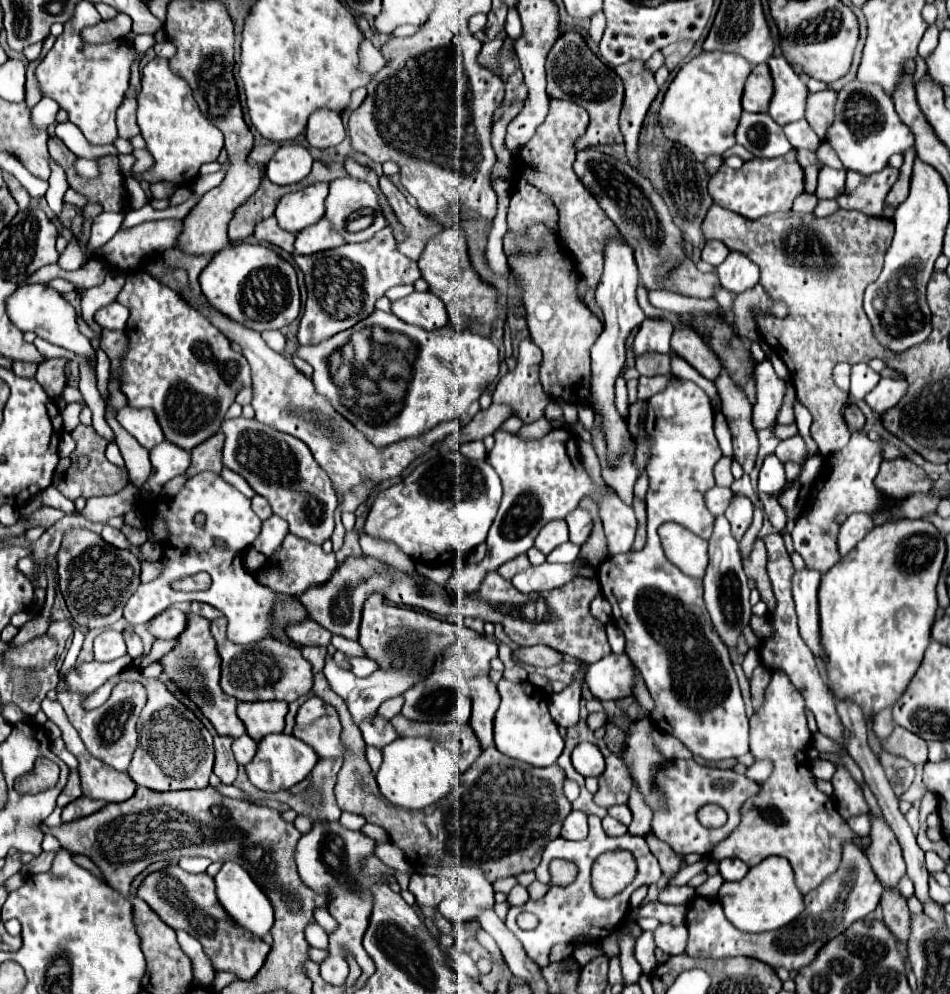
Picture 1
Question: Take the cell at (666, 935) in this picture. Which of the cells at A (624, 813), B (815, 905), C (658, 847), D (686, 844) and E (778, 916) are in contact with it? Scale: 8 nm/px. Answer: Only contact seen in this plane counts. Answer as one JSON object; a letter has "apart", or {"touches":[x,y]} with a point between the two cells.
{"A":"apart","B":{"touches":[686,938]},"C":"apart","D":"apart","E":"apart"}

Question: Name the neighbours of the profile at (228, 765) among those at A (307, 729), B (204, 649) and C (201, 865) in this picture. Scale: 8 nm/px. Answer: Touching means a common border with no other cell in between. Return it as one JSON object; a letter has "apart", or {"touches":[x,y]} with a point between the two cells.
{"A":"apart","B":{"touches":[226,735]},"C":"apart"}

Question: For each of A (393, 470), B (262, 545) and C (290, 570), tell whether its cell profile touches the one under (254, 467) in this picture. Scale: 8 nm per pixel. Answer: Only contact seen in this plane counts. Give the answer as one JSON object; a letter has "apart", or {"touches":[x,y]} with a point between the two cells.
{"A":{"touches":[308,449]},"B":{"touches":[284,521]},"C":{"touches":[304,539]}}

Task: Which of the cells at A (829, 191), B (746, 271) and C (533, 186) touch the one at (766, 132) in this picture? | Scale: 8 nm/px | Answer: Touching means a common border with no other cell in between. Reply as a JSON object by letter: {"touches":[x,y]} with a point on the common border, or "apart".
{"A":"apart","B":"apart","C":"apart"}

